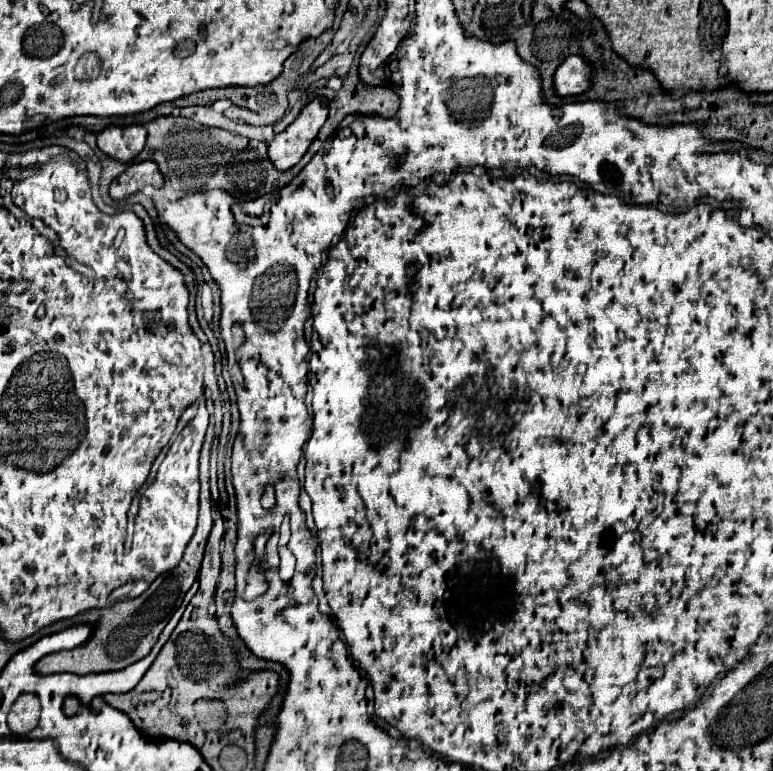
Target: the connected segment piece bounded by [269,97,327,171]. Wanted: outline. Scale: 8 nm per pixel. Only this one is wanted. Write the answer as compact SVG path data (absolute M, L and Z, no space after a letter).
M315 97L309 101L299 117L275 139L269 143L269 159L275 165L275 169L285 171L299 163L299 159L305 155L313 139L317 137L319 129L323 127L327 119L327 99Z

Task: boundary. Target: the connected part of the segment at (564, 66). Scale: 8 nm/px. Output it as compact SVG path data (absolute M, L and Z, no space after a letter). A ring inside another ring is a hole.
M569 55L559 63L553 75L553 89L559 97L581 95L589 89L591 65L587 65L579 55Z

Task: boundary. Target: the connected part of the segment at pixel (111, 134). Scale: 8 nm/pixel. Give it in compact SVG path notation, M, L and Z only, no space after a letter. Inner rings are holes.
M141 125L129 127L107 127L97 135L99 149L111 159L131 163L145 147L147 131Z

